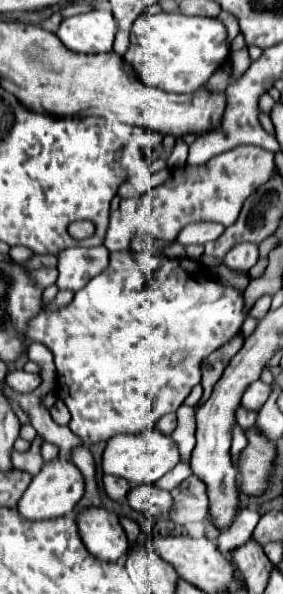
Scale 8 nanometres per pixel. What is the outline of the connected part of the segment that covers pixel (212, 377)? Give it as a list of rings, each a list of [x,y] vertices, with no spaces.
[[[238,332],[238,334],[234,336],[234,340],[226,342],[220,350],[212,352],[212,354],[204,360],[204,364],[202,364],[202,386],[204,386],[204,394],[202,394],[200,402],[196,404],[196,408],[200,408],[200,406],[210,398],[214,384],[220,380],[220,376],[222,376],[226,364],[228,364],[230,358],[242,348],[242,344],[244,344],[244,336],[242,336],[242,332]]]

